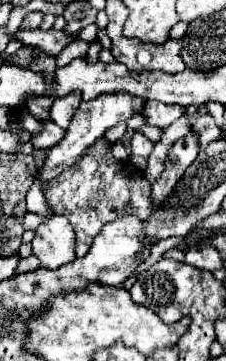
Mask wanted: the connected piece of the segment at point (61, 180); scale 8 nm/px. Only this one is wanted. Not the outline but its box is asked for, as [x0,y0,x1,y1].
[44,137,152,257]

